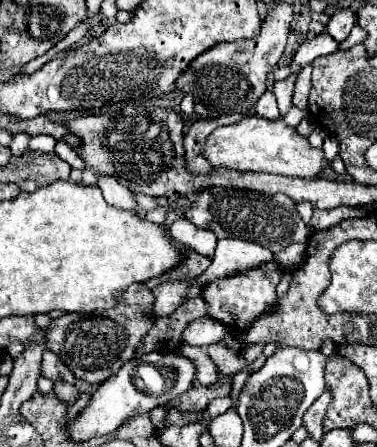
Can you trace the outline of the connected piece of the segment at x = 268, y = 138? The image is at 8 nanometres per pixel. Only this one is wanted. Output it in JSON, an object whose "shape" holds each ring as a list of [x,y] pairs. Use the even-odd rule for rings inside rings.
{"shape":[[[258,115],[240,119],[238,123],[218,127],[206,141],[206,159],[212,167],[228,167],[236,171],[272,173],[284,177],[318,179],[326,169],[326,159],[322,149],[314,149],[306,137],[298,135],[294,127],[288,127],[282,119],[270,121]]]}

